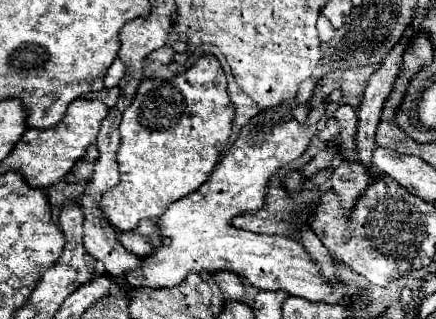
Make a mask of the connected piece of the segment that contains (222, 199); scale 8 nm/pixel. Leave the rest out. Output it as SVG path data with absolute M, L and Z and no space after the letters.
M335 89L327 101L319 103L317 107L309 109L309 103L301 103L297 107L295 101L287 101L281 103L277 107L267 107L261 109L259 115L255 115L241 131L239 137L235 139L235 143L227 149L227 153L223 155L223 159L219 161L219 165L215 167L215 171L209 175L209 179L199 187L199 191L187 195L185 199L179 199L175 203L169 205L169 209L161 215L159 225L161 225L161 235L165 239L165 247L159 247L157 251L153 251L149 257L143 259L141 267L137 271L131 271L127 275L127 283L129 287L175 287L175 283L181 283L185 279L185 275L189 273L197 273L197 275L215 275L217 271L229 271L235 273L239 277L243 277L251 287L255 287L257 291L287 291L289 295L297 295L303 297L307 301L325 301L325 303L341 303L343 295L351 297L351 303L363 299L363 303L367 301L365 295L357 295L357 287L353 287L347 281L339 281L339 283L327 283L321 273L319 267L309 261L311 257L307 255L307 251L303 249L301 243L297 243L295 239L291 239L279 235L260 235L250 231L235 229L231 225L231 221L239 215L251 215L255 211L259 211L265 203L267 191L269 191L269 181L271 177L285 165L289 165L291 161L299 159L311 137L317 131L317 121L325 115L325 109L329 103L339 103L343 97L343 93L339 89Z

